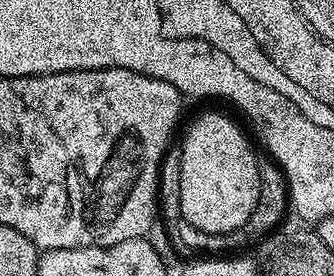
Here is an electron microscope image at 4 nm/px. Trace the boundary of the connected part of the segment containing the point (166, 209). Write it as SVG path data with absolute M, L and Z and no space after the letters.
M175 145L168 146L167 154L163 157L163 162L159 165L159 193L157 196L158 206L161 208L161 219L170 231L171 237L180 248L188 247L195 253L206 253L211 257L219 257L224 253L243 253L250 243L258 241L262 235L267 235L283 219L283 214L289 211L289 192L287 180L282 167L270 157L259 159L259 182L261 190L259 192L259 204L257 209L253 209L251 219L245 221L245 225L239 231L235 231L229 237L222 235L210 235L204 231L193 229L182 219L179 213L179 152L180 148Z

